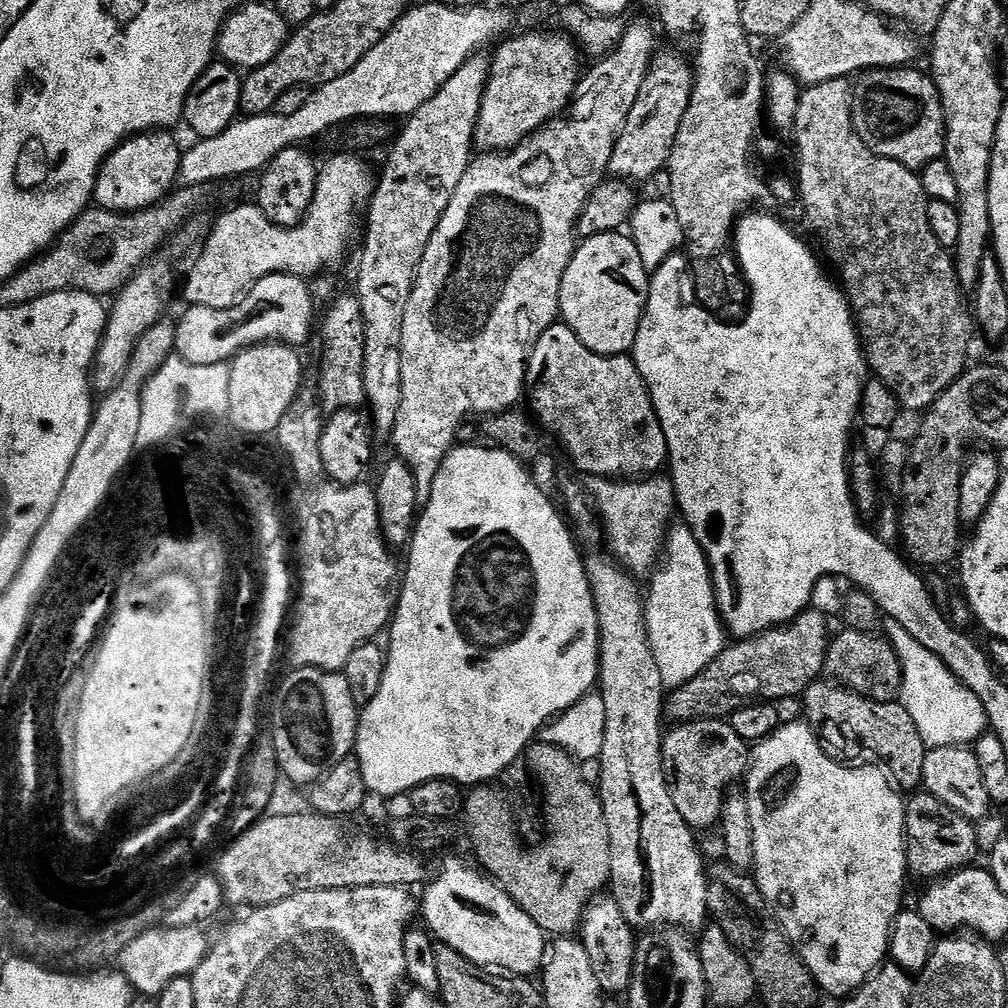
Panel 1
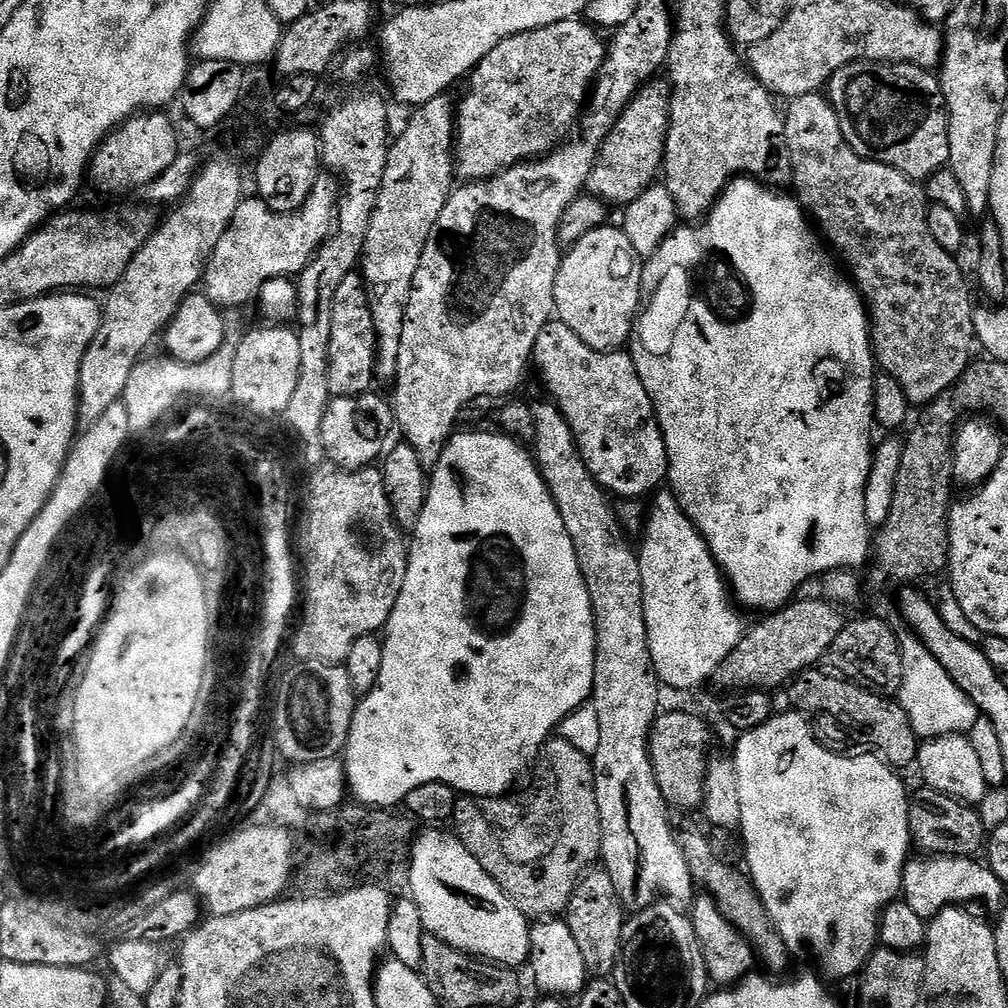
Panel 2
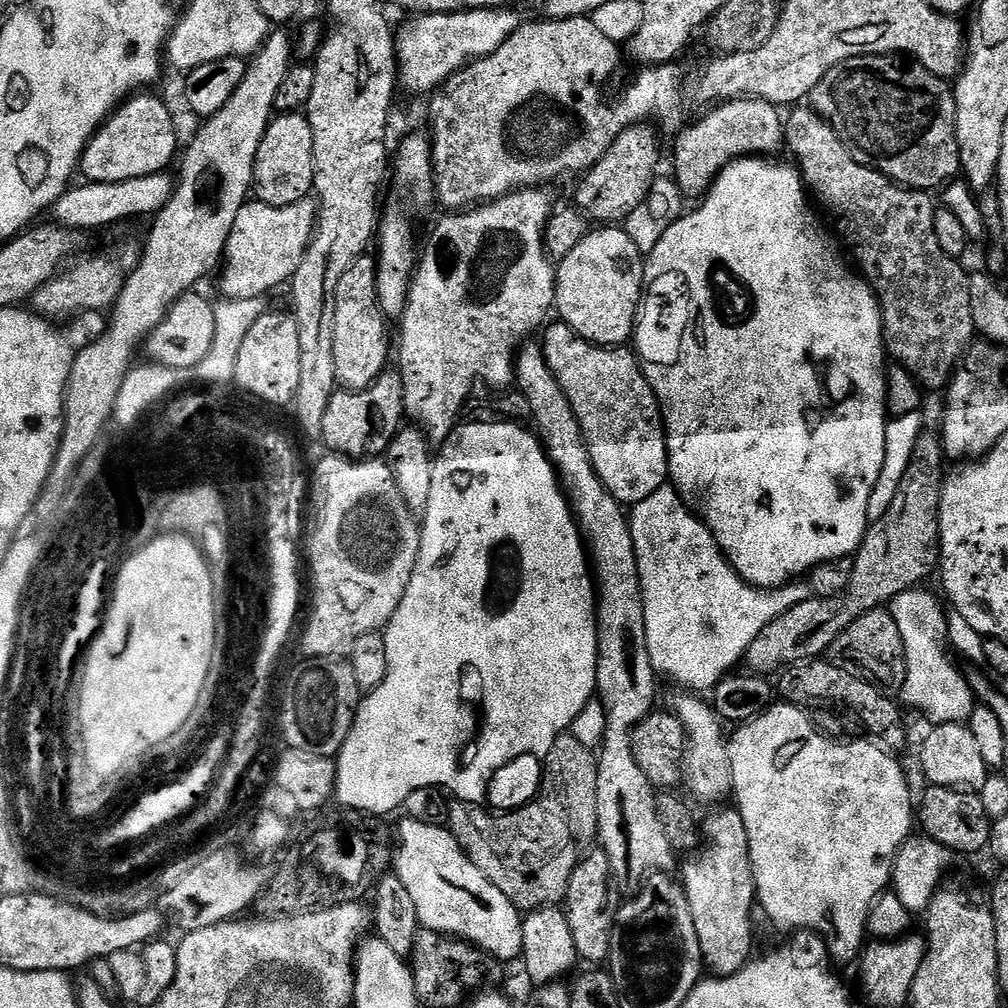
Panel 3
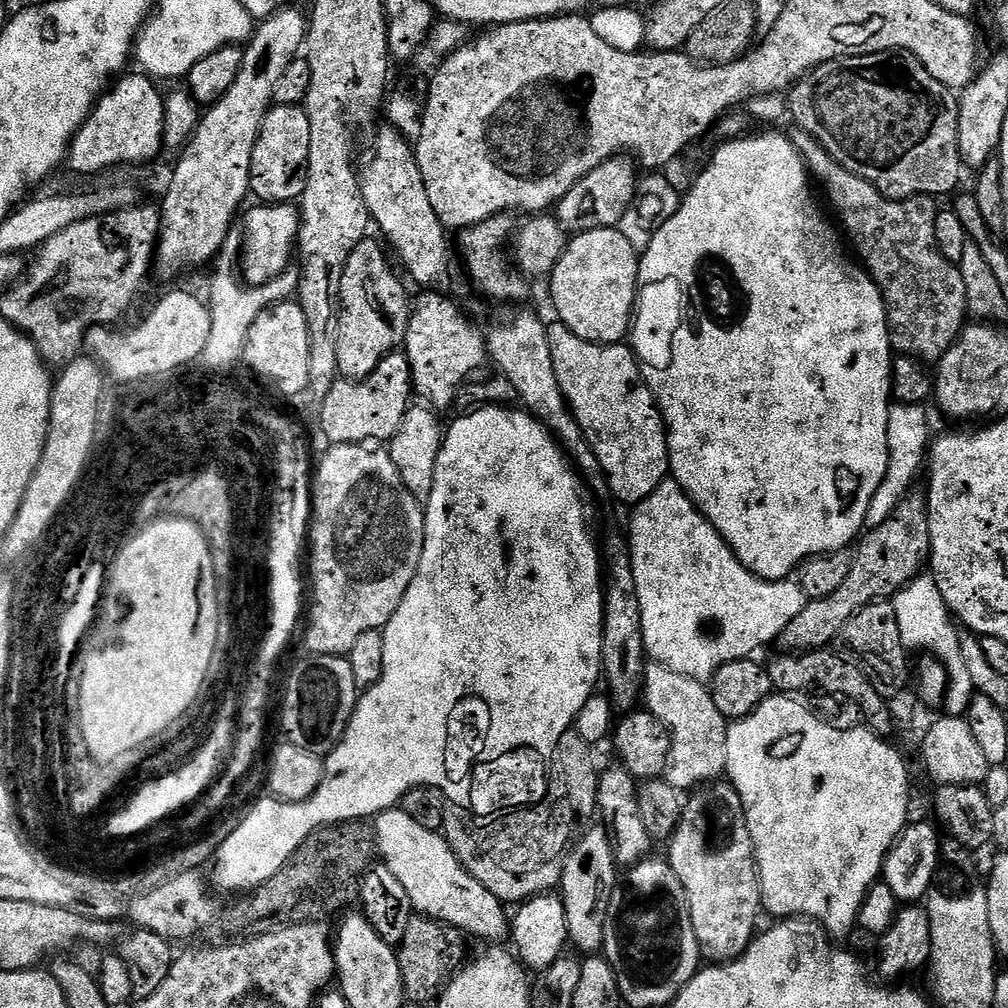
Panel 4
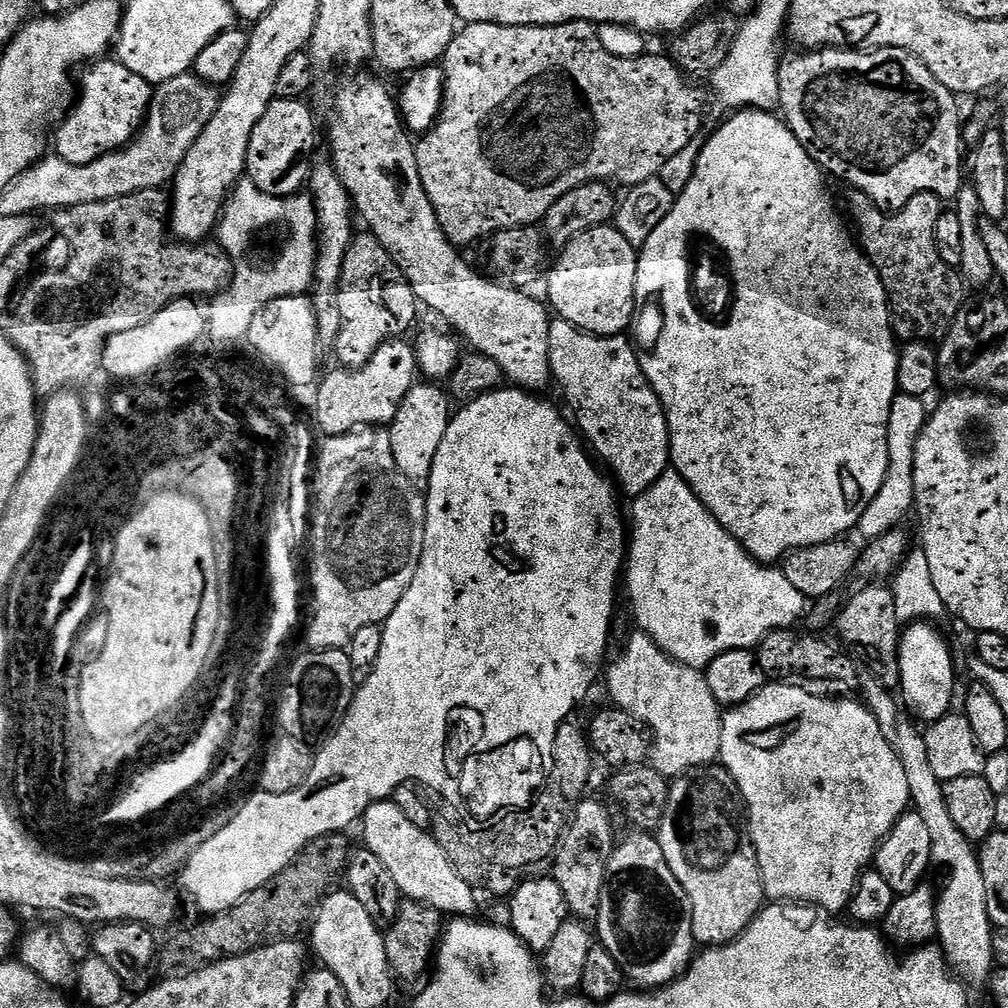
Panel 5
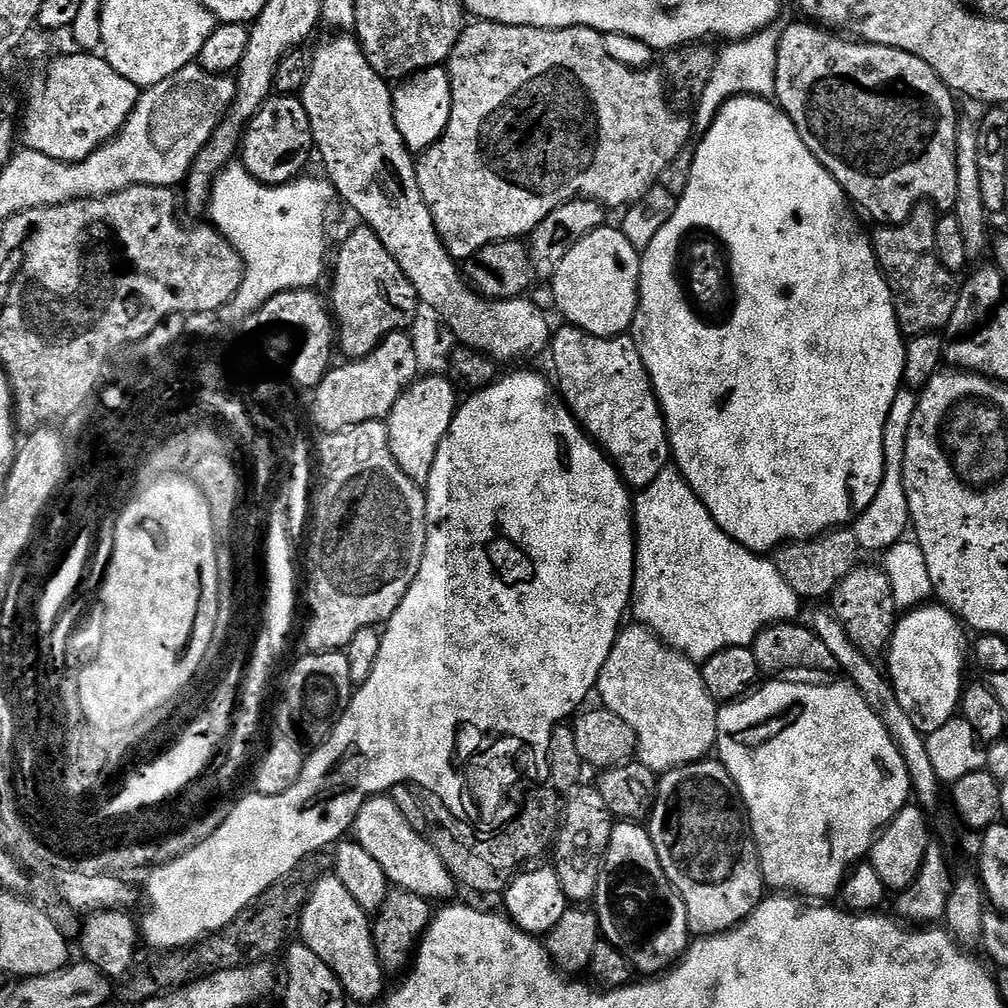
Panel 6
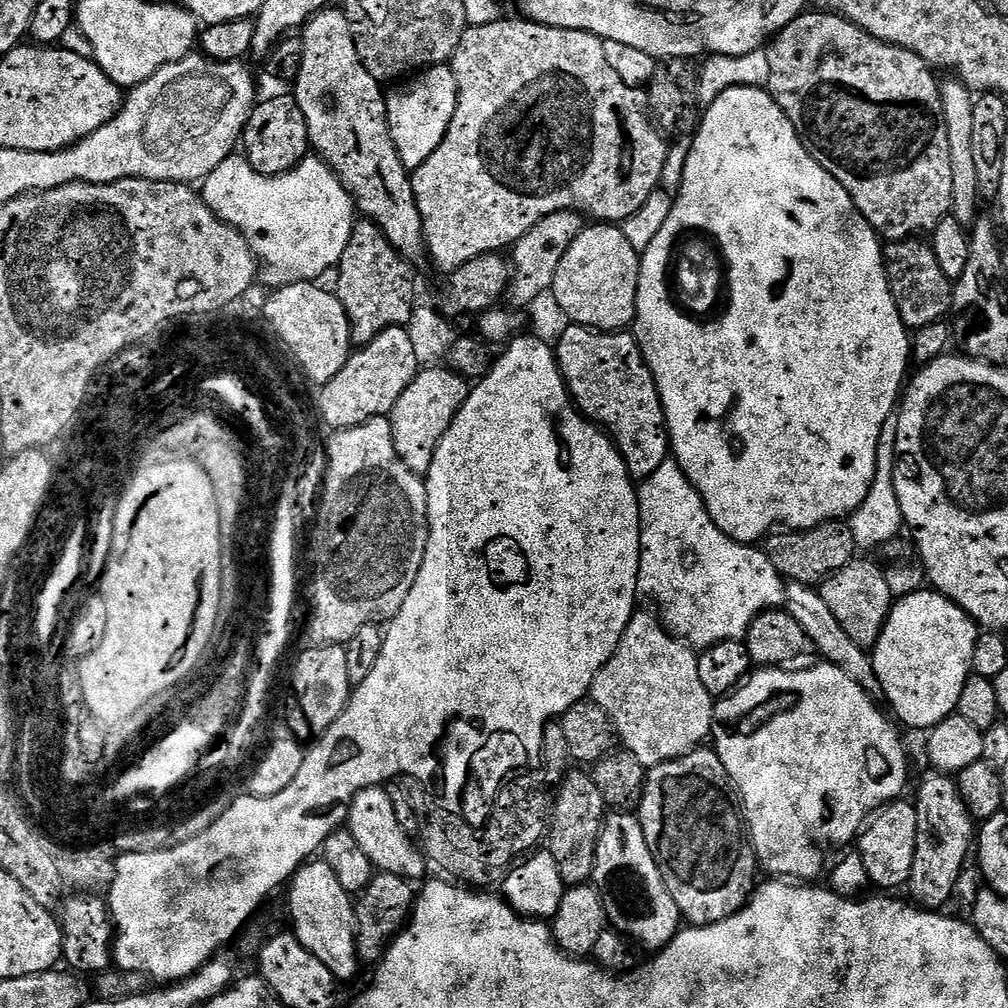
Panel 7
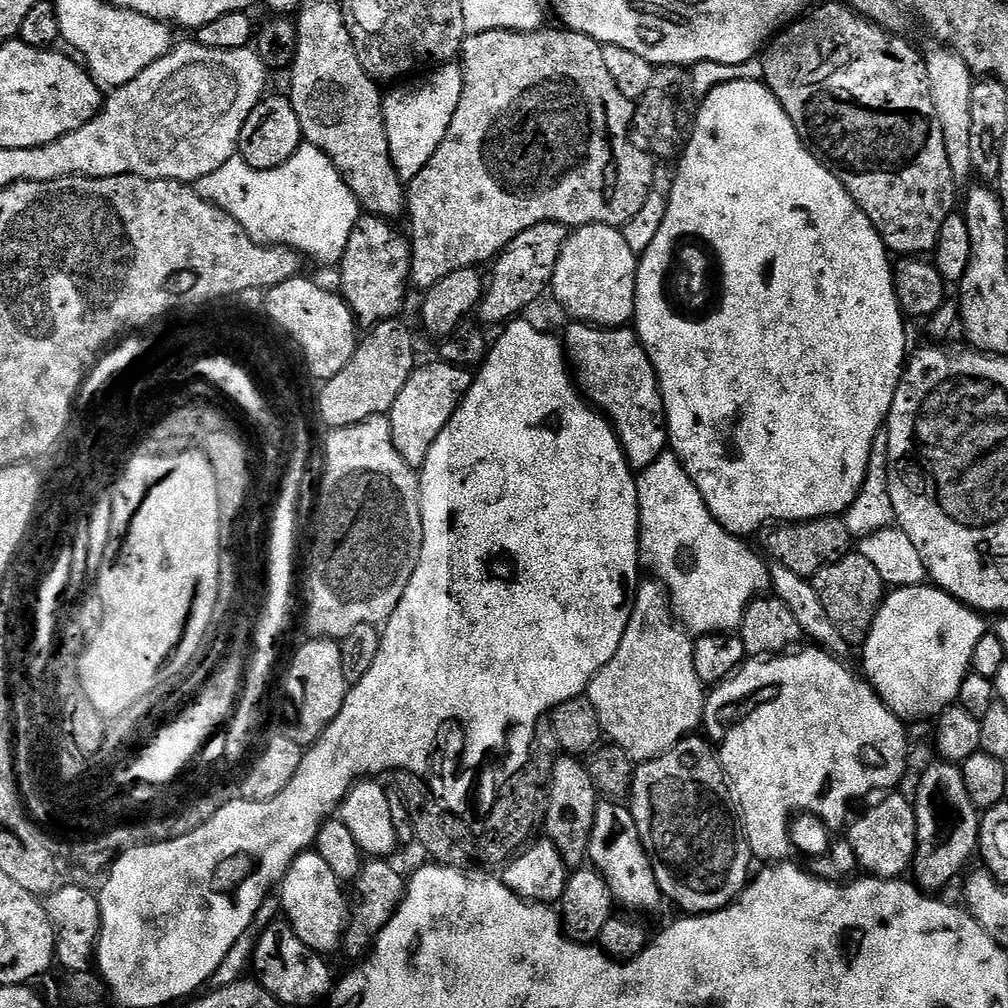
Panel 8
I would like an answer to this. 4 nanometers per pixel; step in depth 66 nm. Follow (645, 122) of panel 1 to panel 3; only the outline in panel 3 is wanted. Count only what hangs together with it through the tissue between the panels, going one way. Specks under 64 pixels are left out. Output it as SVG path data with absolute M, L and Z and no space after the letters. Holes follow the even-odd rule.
M647 123L636 124L632 128L622 130L622 134L614 138L610 150L606 150L606 154L602 154L600 161L583 173L581 180L584 181L581 182L580 189L576 192L574 204L589 221L597 220L595 223L600 226L616 226L627 221L628 216L634 214L637 206L642 206L642 202L652 191L653 180L658 176L656 167L660 164L660 144L656 141L656 136L658 137L657 129Z

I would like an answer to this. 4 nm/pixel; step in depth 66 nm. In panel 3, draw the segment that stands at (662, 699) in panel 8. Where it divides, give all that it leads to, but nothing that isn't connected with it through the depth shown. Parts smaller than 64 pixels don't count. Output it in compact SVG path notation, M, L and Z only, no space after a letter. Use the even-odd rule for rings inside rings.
M680 694L680 695L684 695L684 696L674 697L672 700L672 705L670 705L670 708L671 708L671 711L675 714L675 716L678 717L678 719L682 722L682 726L684 727L684 734L686 737L686 755L684 757L684 766L686 769L686 785L688 784L689 790L692 791L693 794L696 795L697 798L700 799L702 803L712 804L712 805L708 805L708 806L723 805L725 803L725 801L727 801L724 799L726 799L727 796L729 799L729 797L731 797L733 795L732 767L730 766L730 754L728 753L729 741L726 739L726 732L725 732L725 736L724 736L725 725L722 723L720 717L717 716L715 707L713 707L713 705L711 703L709 703L709 701L708 701L708 704L706 701L704 701L707 699L701 698L699 695L696 695L696 694Z

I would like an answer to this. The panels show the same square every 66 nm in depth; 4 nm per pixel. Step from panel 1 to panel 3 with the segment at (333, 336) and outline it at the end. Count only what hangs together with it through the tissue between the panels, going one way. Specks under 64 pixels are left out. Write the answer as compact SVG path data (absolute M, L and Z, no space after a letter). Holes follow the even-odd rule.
M371 255L359 256L342 274L334 309L334 374L341 389L361 392L370 387L389 367L388 324L378 300L376 285L376 261Z

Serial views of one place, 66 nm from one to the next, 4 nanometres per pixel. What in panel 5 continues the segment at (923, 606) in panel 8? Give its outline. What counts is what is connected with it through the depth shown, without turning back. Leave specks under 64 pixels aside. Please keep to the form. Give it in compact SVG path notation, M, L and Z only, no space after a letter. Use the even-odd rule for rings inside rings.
M912 622L903 629L900 638L898 692L905 709L925 725L933 724L953 711L952 687L956 684L956 672L952 669L952 652L936 628L939 627L928 622Z

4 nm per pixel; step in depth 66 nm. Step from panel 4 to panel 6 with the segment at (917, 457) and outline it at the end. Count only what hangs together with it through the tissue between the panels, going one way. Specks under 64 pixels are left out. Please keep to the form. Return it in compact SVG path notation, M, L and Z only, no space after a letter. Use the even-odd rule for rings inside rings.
M902 386L895 395L894 403L890 408L890 414L886 418L886 426L883 427L883 454L884 454L884 476L882 486L875 495L867 510L856 518L852 529L858 538L859 546L863 551L885 552L890 545L905 537L905 530L909 529L911 516L909 514L909 503L906 501L905 482L903 470L905 464L906 438L909 436L909 428L912 425L914 412L917 409L919 397L917 393Z

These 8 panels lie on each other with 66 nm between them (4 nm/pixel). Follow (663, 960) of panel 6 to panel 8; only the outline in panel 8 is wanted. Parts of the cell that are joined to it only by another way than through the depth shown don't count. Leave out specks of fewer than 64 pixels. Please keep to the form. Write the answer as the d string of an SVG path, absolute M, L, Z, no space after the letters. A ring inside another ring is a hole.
M624 802L597 803L588 855L596 871L602 874L602 878L610 886L613 901L619 907L621 904L622 907L629 908L632 911L629 913L632 914L652 912L660 903L665 903L666 897L662 891L661 881L656 881L656 872L652 869L653 857L646 847L645 837L644 840L640 837L640 824L626 804Z

